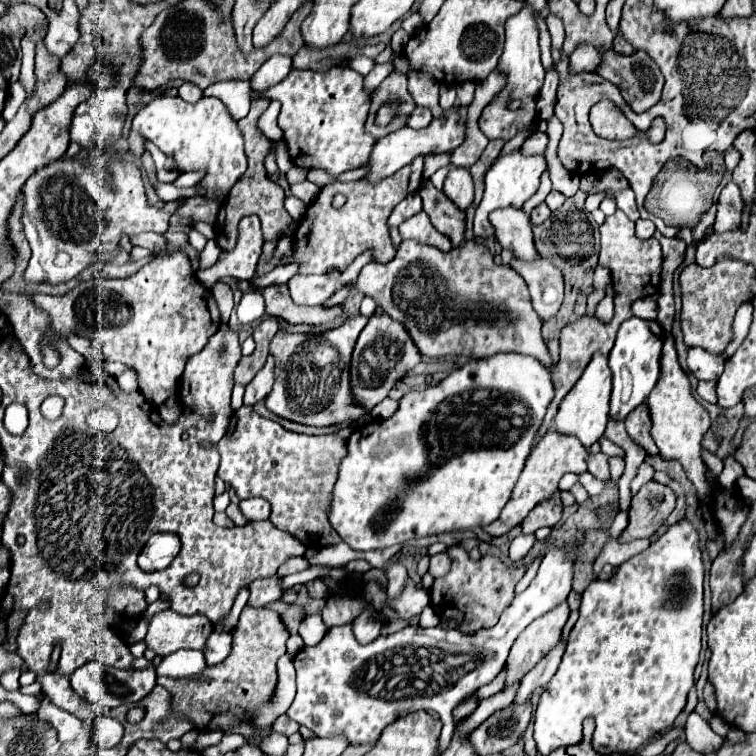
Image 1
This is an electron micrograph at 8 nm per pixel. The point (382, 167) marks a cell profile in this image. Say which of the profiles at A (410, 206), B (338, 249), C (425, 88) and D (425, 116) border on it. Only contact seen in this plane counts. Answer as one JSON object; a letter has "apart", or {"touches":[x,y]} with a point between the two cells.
{"A":"apart","B":{"touches":[394,173]},"C":{"touches":[440,118]},"D":{"touches":[421,128]}}

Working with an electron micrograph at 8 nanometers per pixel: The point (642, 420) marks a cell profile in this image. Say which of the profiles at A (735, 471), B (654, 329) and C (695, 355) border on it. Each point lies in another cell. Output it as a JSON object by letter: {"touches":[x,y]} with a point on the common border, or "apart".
{"A":"apart","B":{"touches":[633,408]},"C":"apart"}

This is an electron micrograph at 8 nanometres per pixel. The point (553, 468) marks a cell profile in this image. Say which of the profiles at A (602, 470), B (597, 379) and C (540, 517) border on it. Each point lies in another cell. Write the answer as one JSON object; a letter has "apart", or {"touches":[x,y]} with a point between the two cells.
{"A":{"touches":[587,463]},"B":{"touches":[572,436]},"C":{"touches":[535,506]}}

